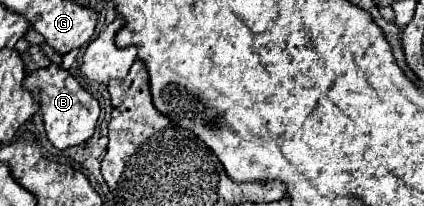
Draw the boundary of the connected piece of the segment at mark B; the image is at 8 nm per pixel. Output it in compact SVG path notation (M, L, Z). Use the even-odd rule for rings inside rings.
M57 65L37 69L35 73L25 77L23 87L29 93L33 93L35 101L41 105L47 139L51 141L51 145L55 149L63 151L63 149L81 145L93 135L97 119L99 119L99 103L77 83L77 79L69 71L65 71Z

